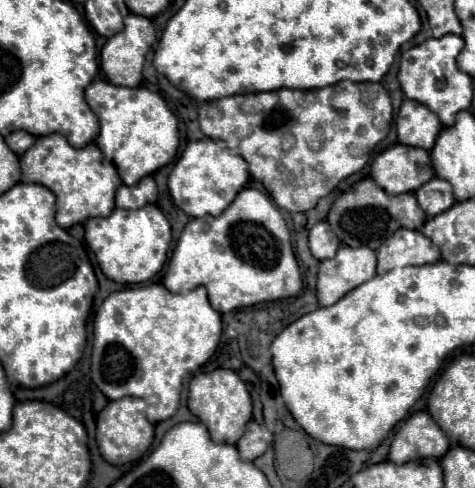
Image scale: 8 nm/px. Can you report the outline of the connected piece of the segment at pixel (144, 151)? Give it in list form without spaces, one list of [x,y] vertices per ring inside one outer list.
[[[94,80],[86,88],[86,102],[100,124],[96,145],[116,164],[126,186],[134,186],[140,178],[150,176],[174,160],[178,150],[178,120],[160,94],[150,92],[148,88],[126,88],[106,80]]]

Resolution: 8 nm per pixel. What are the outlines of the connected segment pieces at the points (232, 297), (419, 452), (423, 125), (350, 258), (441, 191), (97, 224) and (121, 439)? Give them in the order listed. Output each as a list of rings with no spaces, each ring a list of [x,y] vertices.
[[[244,188],[220,216],[192,218],[186,224],[186,228],[184,228],[182,236],[178,238],[178,244],[172,252],[168,270],[164,274],[164,286],[170,292],[178,292],[178,294],[186,294],[186,292],[194,290],[196,286],[206,286],[212,308],[222,314],[230,312],[234,308],[246,308],[246,306],[294,296],[302,288],[300,268],[298,268],[296,256],[292,252],[288,226],[280,214],[280,210],[272,202],[272,198],[266,192],[260,192],[256,188]]]
[[[416,412],[404,420],[390,444],[388,458],[394,464],[404,464],[410,460],[434,458],[440,460],[448,452],[448,438],[430,418],[428,412]]]
[[[404,100],[396,120],[398,142],[404,146],[416,146],[430,150],[442,130],[438,116],[416,100]]]
[[[340,246],[334,258],[320,262],[318,302],[320,306],[336,304],[344,294],[376,276],[376,252],[368,246]]]
[[[432,178],[424,186],[420,186],[416,190],[416,198],[418,198],[420,208],[428,216],[442,214],[456,202],[454,194],[452,194],[452,186],[448,186],[448,182],[444,182],[442,178]]]
[[[148,204],[138,210],[116,208],[106,218],[86,222],[86,244],[94,252],[100,270],[118,284],[142,284],[164,268],[172,242],[172,230],[158,206]]]
[[[120,398],[114,402],[108,402],[106,408],[98,414],[98,428],[96,428],[96,442],[100,448],[100,454],[110,464],[126,464],[140,458],[140,452],[144,454],[152,440],[154,440],[154,426],[146,418],[146,402],[140,398]]]

